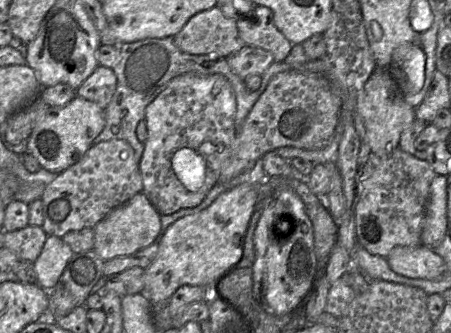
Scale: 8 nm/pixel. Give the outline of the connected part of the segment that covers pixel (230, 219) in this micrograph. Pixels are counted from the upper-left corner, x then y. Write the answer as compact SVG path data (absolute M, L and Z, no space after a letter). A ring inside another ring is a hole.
M243 183L221 193L212 204L202 211L182 217L171 224L157 242L158 252L154 261L145 269L145 285L142 294L151 303L167 303L182 285L213 288L213 295L222 295L218 289L224 274L237 264L244 248L244 239L257 202L257 185Z

